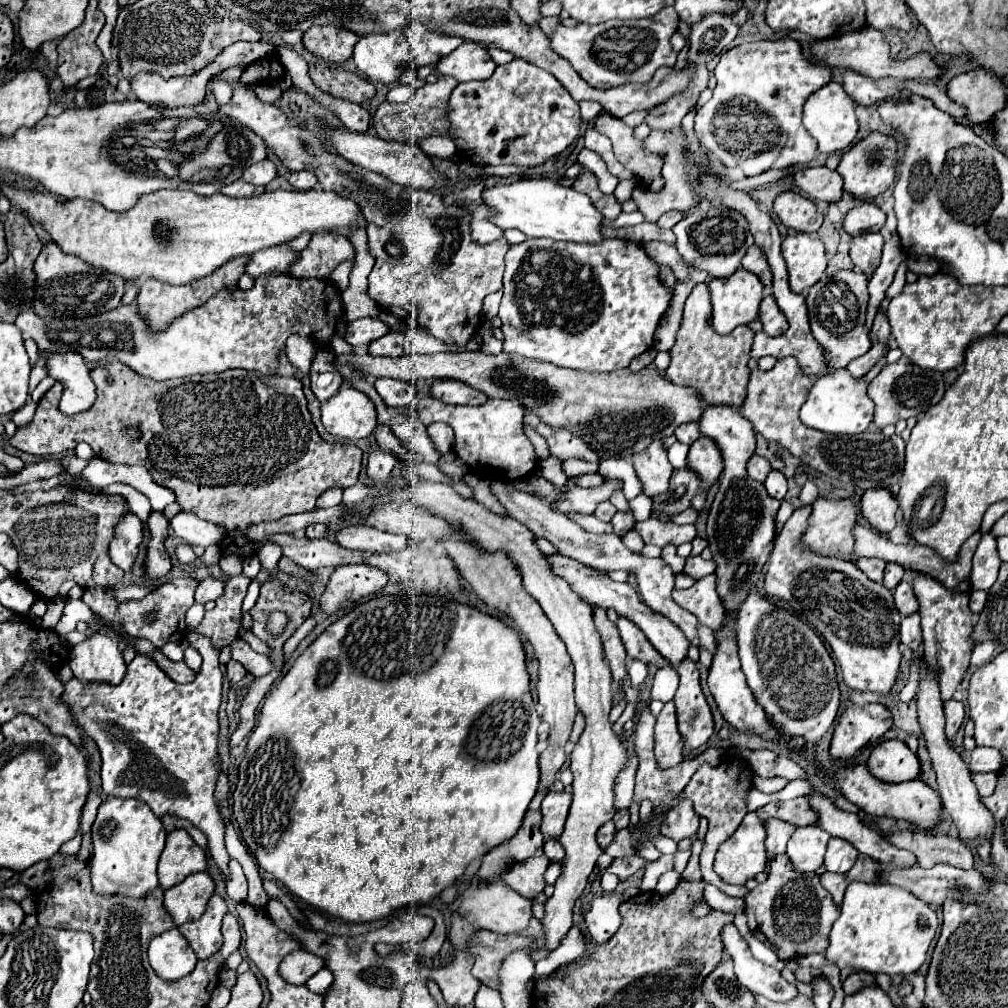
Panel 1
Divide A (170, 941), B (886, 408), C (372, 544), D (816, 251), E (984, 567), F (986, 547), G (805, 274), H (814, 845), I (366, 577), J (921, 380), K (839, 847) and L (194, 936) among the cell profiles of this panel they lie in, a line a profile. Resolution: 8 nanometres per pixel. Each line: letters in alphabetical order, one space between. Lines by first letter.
A
B J
C
D G
E F
H
I
K
L

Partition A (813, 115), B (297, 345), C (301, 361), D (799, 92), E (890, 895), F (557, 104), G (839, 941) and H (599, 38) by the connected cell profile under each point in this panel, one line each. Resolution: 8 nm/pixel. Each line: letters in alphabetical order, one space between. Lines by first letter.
A
B C
D
E G
F
H

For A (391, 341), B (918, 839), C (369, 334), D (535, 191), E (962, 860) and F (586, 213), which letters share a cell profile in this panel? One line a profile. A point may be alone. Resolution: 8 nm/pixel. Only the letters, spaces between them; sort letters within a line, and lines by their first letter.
A
B E
C
D F

